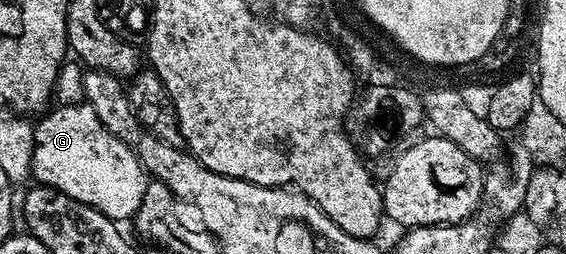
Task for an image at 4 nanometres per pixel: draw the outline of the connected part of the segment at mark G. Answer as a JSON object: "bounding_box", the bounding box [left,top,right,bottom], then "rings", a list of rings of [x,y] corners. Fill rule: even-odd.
{"bounding_box":[30,102,150,221],"rings":[[[85,102],[62,106],[49,112],[47,111],[42,116],[45,117],[34,126],[33,156],[30,164],[33,179],[39,185],[53,187],[71,199],[78,200],[79,203],[92,206],[112,221],[129,221],[135,217],[150,181],[136,154],[130,149],[123,148],[119,139],[110,133],[95,115],[94,108],[90,108]]]}

